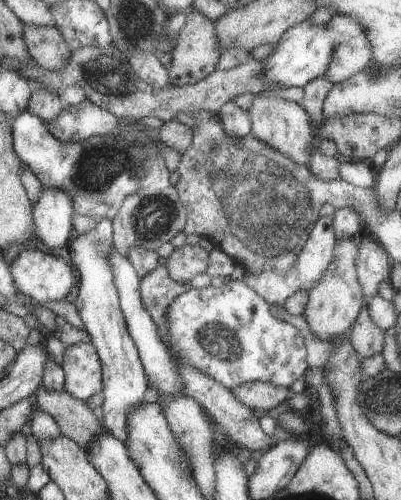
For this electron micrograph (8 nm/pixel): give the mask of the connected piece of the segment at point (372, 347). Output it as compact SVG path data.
M365 303L354 326L349 330L350 343L353 344L360 358L382 352L384 349L385 331L371 320Z

